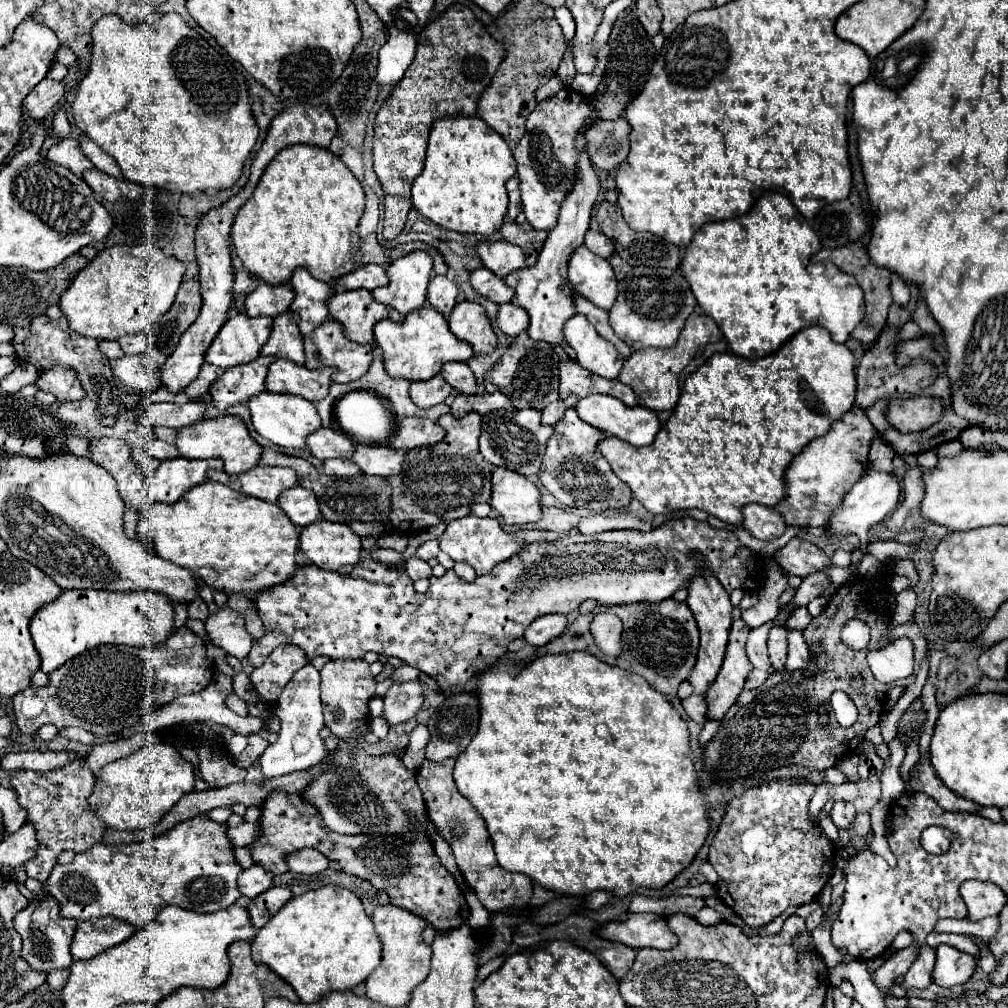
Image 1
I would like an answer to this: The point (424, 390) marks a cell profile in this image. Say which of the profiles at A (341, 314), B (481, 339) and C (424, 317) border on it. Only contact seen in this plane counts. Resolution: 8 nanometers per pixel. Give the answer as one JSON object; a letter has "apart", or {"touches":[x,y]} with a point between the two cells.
{"A":"apart","B":"apart","C":{"touches":[426,379]}}

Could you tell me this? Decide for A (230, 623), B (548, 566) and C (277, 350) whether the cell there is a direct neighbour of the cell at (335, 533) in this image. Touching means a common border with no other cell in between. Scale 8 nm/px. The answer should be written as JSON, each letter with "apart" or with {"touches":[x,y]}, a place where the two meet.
{"A":"apart","B":{"touches":[323,568]},"C":"apart"}

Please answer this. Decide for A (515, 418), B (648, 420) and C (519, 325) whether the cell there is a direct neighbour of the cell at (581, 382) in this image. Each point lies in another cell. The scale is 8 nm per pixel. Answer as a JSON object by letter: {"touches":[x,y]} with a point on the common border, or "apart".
{"A":"apart","B":{"touches":[609,395]},"C":"apart"}

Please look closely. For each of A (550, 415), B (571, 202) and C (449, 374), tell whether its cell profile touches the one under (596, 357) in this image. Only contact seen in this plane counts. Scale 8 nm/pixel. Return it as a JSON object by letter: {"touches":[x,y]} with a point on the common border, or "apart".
{"A":"apart","B":{"touches":[566,339]},"C":"apart"}

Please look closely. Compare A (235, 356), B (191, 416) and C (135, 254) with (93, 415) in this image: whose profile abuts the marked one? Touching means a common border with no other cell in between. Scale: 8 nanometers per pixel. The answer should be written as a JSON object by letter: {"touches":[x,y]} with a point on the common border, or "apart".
{"A":"apart","B":{"touches":[139,417]},"C":{"touches":[78,331]}}

